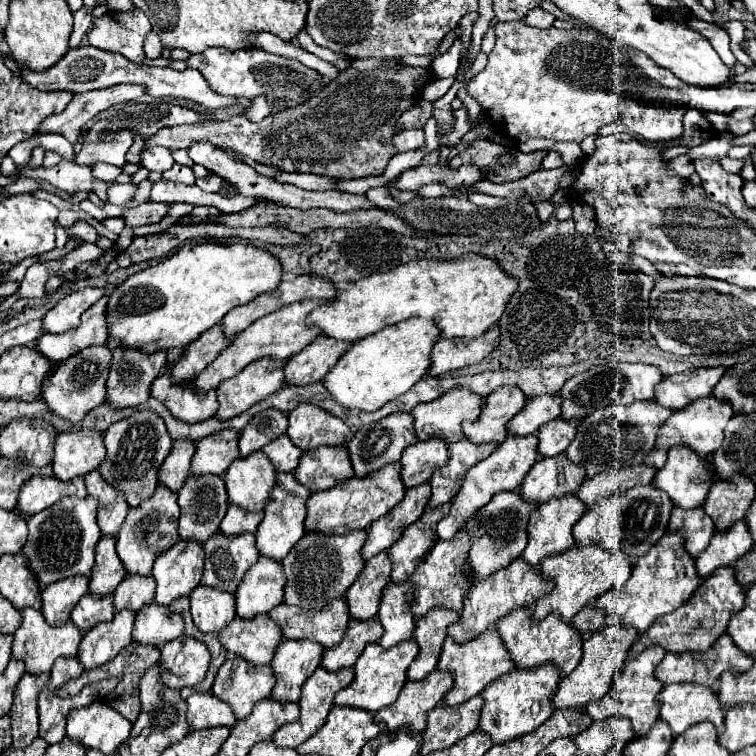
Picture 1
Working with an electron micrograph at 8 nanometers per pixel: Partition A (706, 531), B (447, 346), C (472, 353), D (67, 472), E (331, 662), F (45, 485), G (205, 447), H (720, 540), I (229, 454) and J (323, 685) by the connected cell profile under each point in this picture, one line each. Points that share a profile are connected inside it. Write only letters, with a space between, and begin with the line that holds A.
A
B C
D
E
F
G I
H
J

